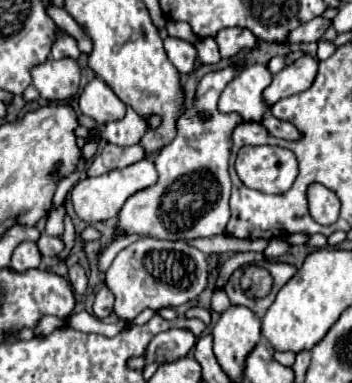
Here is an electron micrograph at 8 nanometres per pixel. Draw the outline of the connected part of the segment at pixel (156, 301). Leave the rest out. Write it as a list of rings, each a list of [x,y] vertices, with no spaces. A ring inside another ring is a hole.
[[[139,238],[123,248],[109,270],[105,272],[105,286],[113,292],[115,312],[121,320],[133,320],[145,308],[159,310],[165,306],[183,306],[197,298],[209,282],[207,256],[187,242],[167,242],[155,238]]]

